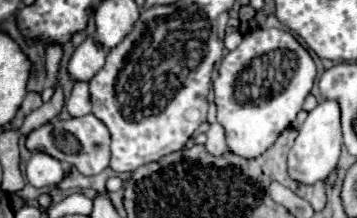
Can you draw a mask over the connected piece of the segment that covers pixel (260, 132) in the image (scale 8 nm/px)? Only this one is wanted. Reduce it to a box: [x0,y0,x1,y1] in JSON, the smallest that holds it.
[214,28,316,158]

